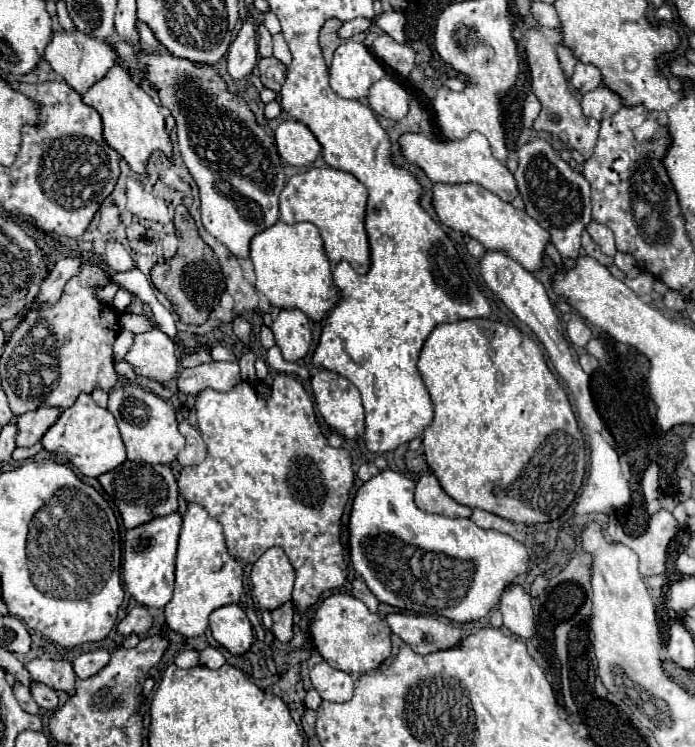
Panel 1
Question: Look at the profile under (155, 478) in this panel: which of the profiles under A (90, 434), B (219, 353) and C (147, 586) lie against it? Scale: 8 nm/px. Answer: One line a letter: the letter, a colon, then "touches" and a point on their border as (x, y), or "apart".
A: touches (112, 468)
B: apart
C: touches (152, 519)

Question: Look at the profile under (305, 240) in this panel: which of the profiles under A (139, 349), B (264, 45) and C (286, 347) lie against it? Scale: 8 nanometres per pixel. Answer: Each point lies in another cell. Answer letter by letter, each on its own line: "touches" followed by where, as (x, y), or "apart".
A: apart
B: apart
C: touches (300, 311)

